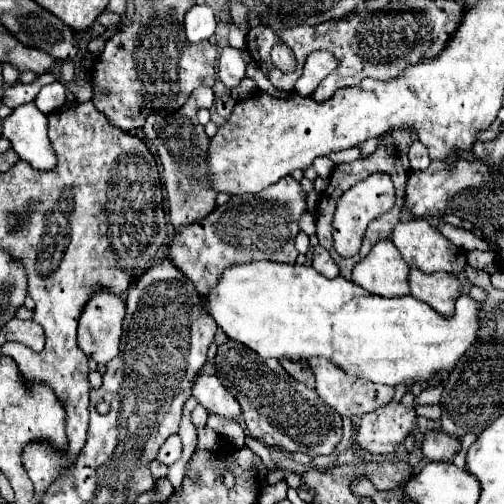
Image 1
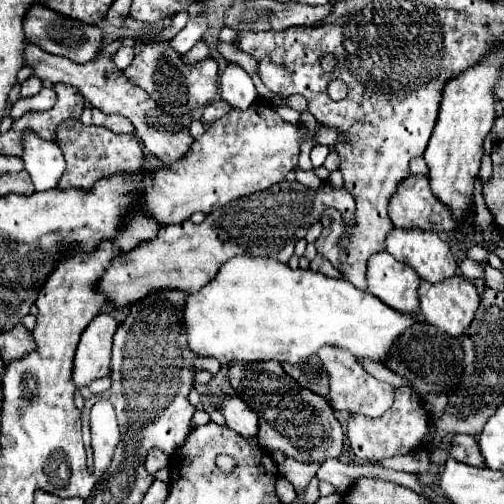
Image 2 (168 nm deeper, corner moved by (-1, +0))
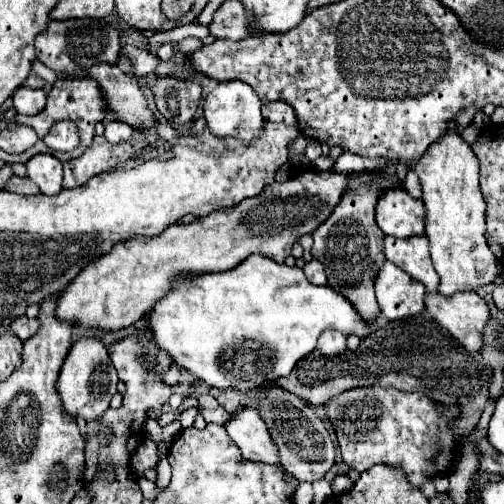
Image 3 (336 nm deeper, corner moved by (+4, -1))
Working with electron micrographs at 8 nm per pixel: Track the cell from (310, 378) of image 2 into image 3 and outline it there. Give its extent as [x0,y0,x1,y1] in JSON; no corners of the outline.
[276,312,492,438]

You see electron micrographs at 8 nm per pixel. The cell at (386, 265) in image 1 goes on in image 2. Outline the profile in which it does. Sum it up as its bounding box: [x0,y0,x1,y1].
[367,251,421,313]

